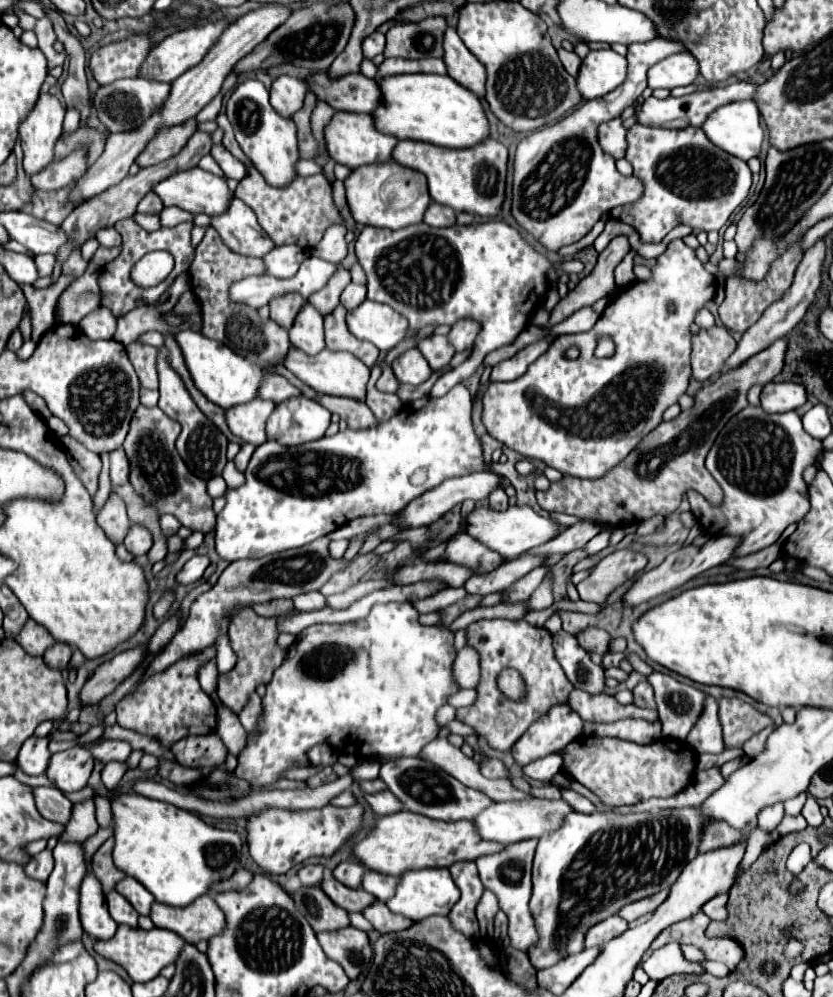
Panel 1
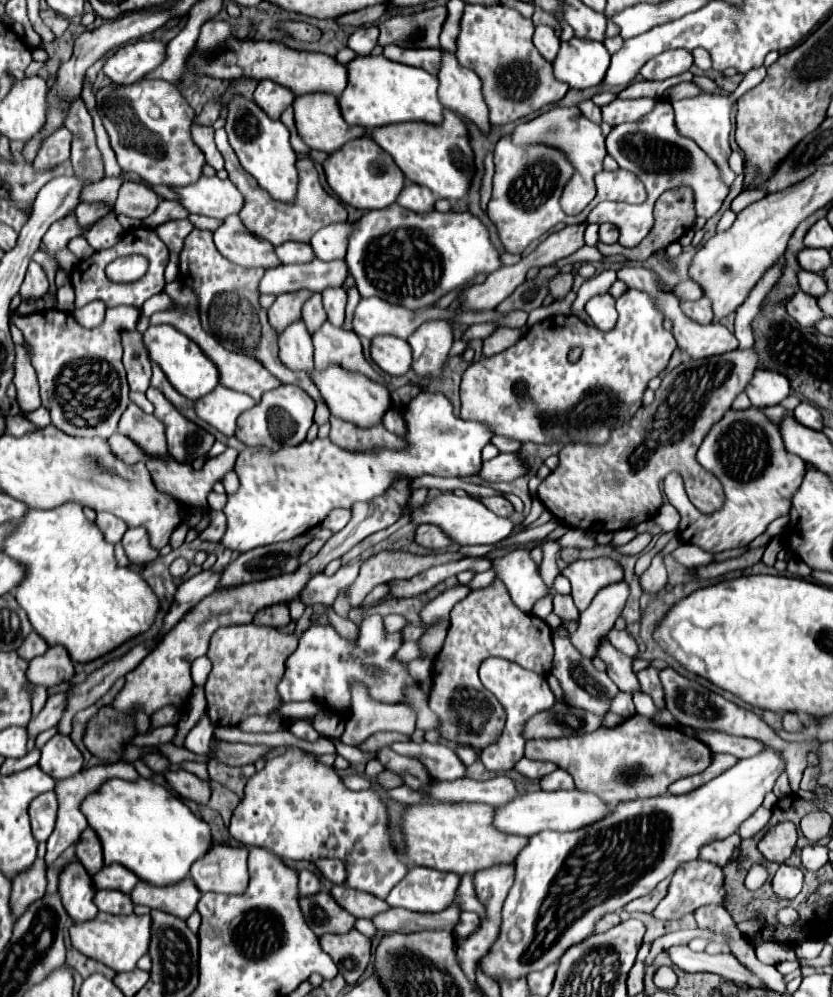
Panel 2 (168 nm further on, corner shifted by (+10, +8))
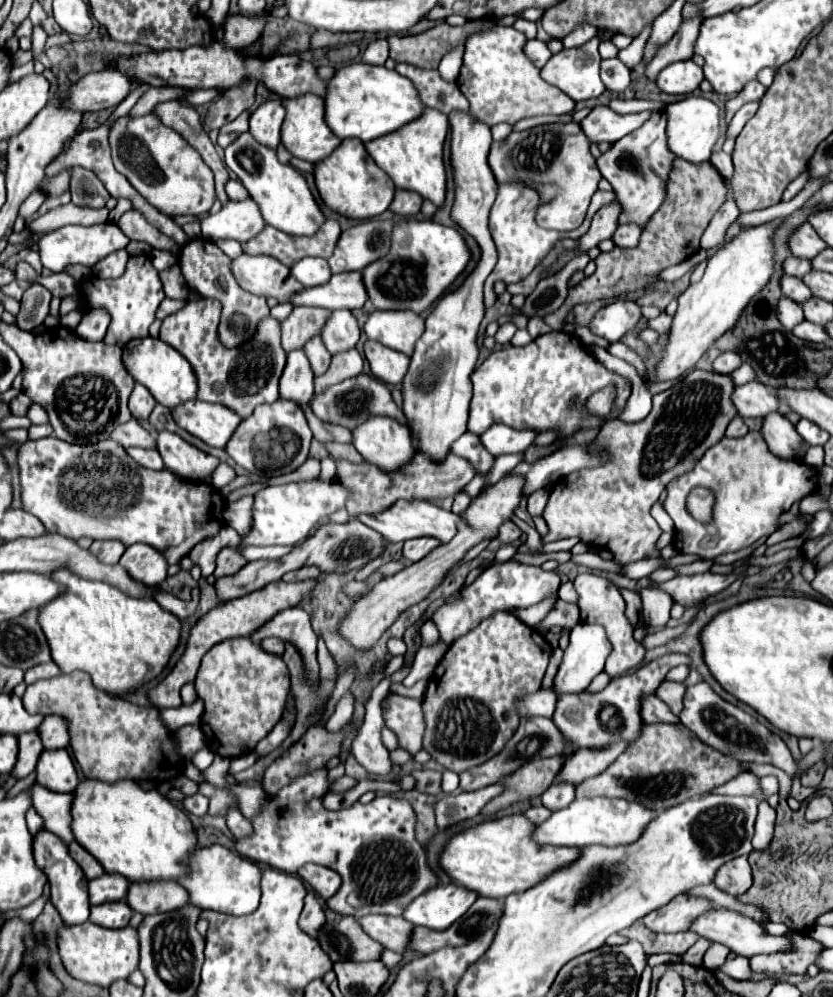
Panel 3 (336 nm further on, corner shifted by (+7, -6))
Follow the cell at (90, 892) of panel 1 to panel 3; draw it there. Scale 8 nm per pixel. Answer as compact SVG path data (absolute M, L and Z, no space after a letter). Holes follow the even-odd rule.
M40 831L34 837L34 859L36 865L46 873L46 877L50 879L50 901L54 903L54 907L58 909L62 921L66 925L82 925L88 921L90 917L90 905L88 905L88 881L82 875L82 869L78 867L78 863L70 857L68 847L62 843L62 839L58 839L56 835L52 835L50 831Z

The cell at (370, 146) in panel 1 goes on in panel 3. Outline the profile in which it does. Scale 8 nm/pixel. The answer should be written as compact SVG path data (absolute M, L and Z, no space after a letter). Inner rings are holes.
M302 95L302 97L296 97L296 99L286 99L284 105L286 105L286 119L282 123L282 143L298 159L304 159L304 161L310 161L310 163L324 161L342 143L342 139L338 139L330 131L330 127L326 125L324 99L322 97Z

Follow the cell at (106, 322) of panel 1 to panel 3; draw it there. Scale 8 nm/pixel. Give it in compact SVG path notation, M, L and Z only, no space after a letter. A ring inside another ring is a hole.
M90 309L88 313L84 313L76 331L86 341L102 341L106 335L108 323L110 323L110 315L104 309Z

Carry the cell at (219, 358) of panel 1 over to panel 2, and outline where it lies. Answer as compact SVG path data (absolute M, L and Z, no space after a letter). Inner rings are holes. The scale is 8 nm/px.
M151 325L143 333L143 343L147 347L151 363L161 367L161 371L165 373L169 383L183 397L195 401L197 397L207 395L211 389L215 389L219 385L219 377L217 377L215 365L205 357L205 353L195 343L191 343L191 339L187 335L179 333L175 327L171 327L171 325Z

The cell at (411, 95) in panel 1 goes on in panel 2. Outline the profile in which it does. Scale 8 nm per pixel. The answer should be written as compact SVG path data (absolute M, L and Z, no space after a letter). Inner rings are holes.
M365 55L355 57L345 65L347 69L347 89L339 95L337 103L343 119L349 125L359 125L365 129L375 129L389 123L403 121L425 121L439 123L443 105L437 99L437 77L425 73L423 69L407 67L403 63L395 63L383 55Z

